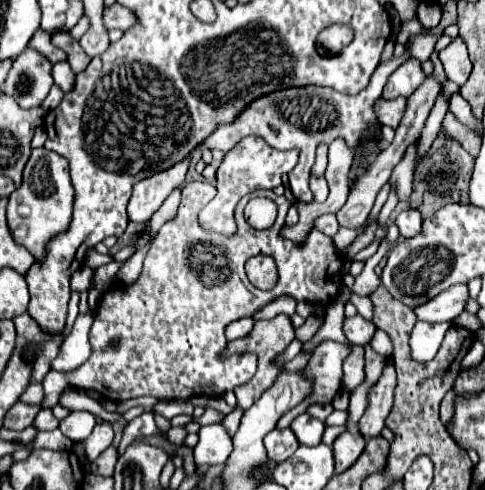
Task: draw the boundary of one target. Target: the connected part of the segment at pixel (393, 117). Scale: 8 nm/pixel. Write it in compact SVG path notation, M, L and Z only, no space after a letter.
M376 99L374 103L374 113L378 117L378 121L382 125L390 125L390 127L398 127L402 115L404 115L404 109L406 109L406 99Z

